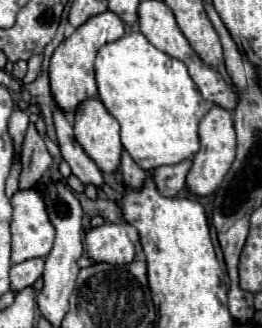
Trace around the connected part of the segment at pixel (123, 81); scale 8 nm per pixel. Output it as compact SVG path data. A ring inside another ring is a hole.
M131 30L99 50L95 76L99 98L121 126L123 148L145 172L199 152L197 126L205 116L203 96L181 60L157 50L139 30Z

